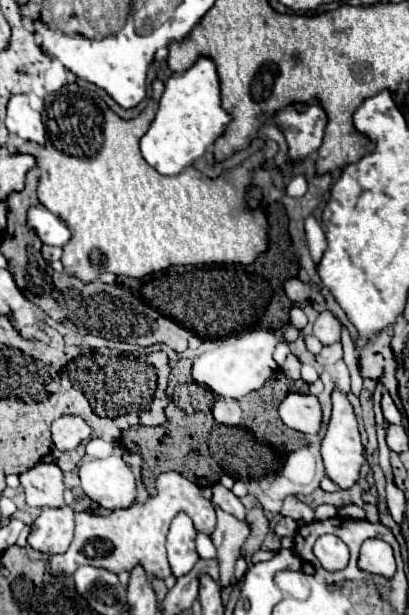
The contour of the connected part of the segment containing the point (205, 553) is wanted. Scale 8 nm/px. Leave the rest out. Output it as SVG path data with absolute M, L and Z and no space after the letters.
M198 533L198 537L196 537L196 549L198 549L198 555L202 559L216 557L216 547L212 543L212 537L206 535L206 533Z

